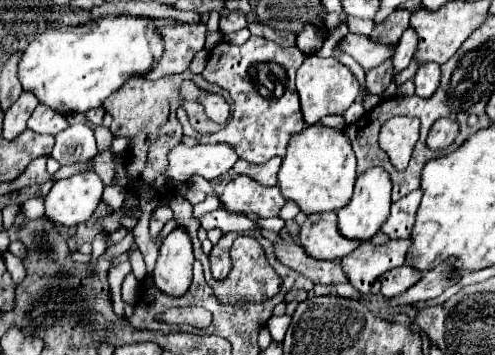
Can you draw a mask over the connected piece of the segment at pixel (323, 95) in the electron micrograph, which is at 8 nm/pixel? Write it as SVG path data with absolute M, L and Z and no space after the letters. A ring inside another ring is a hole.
M308 55L300 65L296 73L296 89L300 93L300 105L302 105L302 115L306 125L318 123L324 115L334 115L334 113L342 115L356 101L360 93L358 81L346 65L342 65L334 57L324 59L318 55Z

